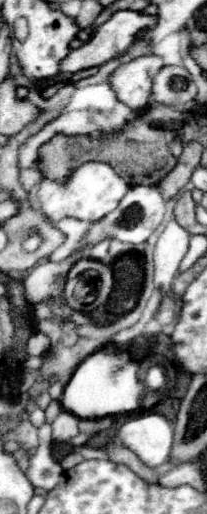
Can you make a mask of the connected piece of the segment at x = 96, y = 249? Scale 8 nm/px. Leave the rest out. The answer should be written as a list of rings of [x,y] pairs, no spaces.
[[[104,240],[92,248],[91,258],[111,265],[111,261],[113,260],[108,258],[108,240]]]

